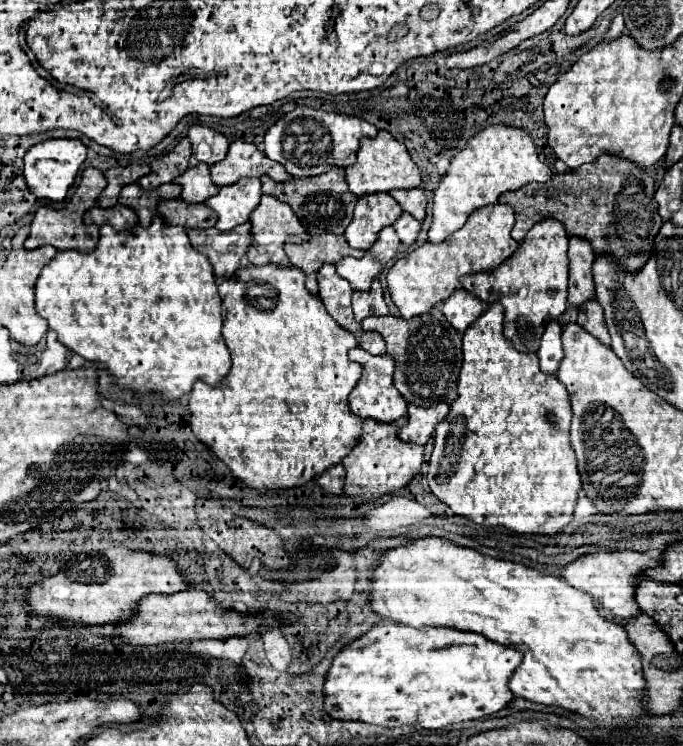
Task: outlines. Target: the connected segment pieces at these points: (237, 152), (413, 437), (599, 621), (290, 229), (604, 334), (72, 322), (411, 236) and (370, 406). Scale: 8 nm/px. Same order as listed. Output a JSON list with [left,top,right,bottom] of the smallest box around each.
[[211,139,289,187],[399,403,449,445],[369,535,647,729],[247,195,307,265],[577,299,609,345],[35,215,231,399],[393,213,421,245],[349,349,407,423]]

